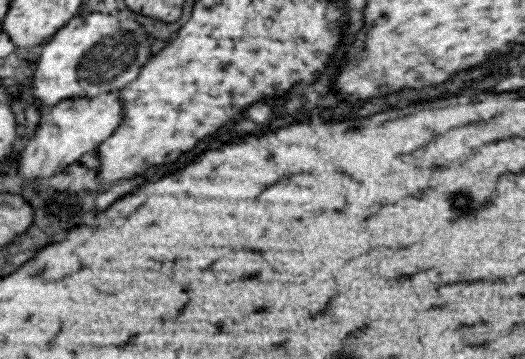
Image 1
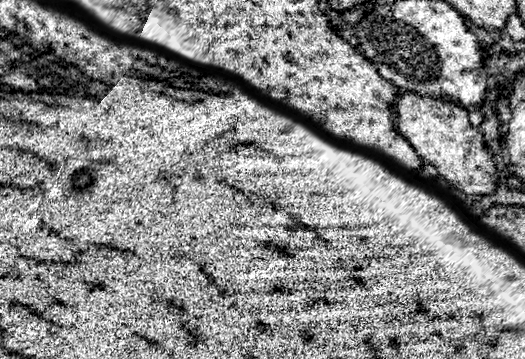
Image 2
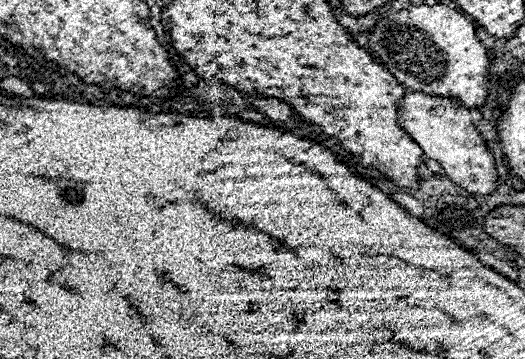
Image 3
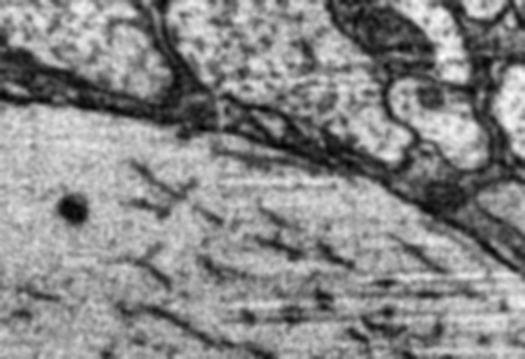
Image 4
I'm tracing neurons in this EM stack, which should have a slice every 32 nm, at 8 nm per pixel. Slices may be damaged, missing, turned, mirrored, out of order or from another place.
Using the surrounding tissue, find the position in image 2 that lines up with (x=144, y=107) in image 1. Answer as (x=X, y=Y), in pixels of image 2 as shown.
(x=376, y=111)

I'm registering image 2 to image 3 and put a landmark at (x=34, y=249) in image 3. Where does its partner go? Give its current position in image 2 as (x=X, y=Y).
(x=41, y=246)

